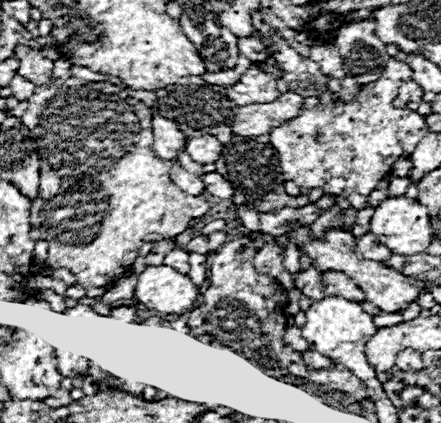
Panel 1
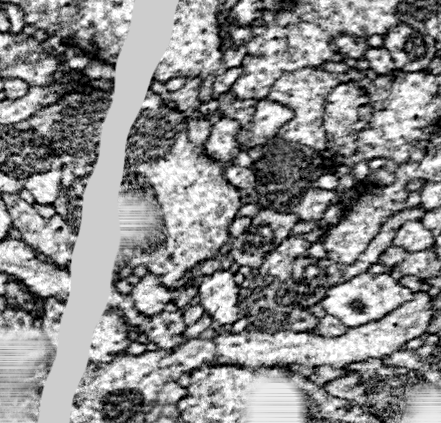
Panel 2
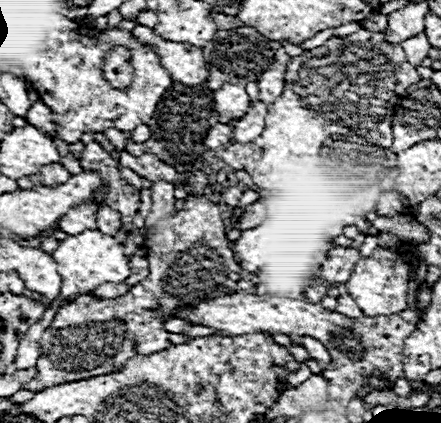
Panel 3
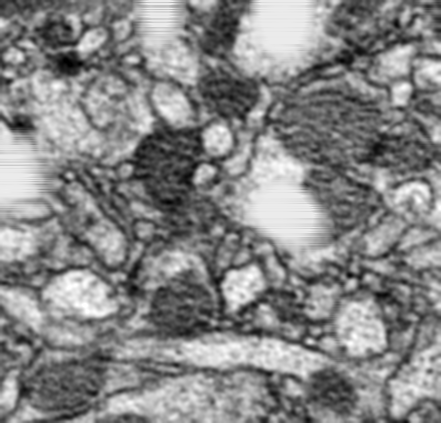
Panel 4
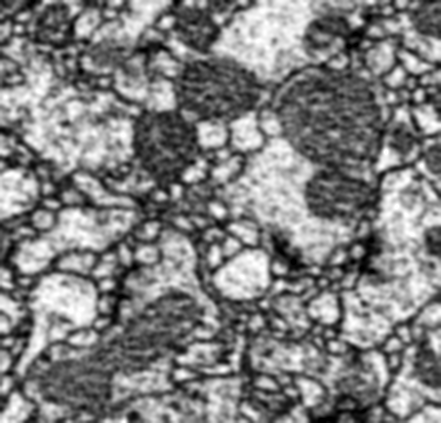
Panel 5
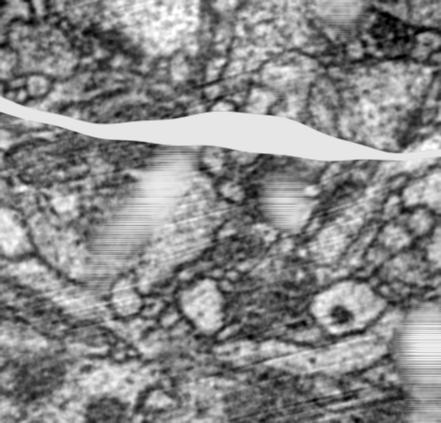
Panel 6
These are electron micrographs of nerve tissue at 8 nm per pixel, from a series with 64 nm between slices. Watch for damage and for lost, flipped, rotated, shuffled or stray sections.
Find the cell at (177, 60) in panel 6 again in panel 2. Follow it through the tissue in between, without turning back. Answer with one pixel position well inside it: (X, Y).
(186, 98)

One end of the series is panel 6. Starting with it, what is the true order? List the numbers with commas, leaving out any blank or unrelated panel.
6, 2, 4, 3, 1, 5

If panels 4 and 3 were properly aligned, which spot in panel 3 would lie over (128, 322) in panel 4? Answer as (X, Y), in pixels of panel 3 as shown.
(145, 284)

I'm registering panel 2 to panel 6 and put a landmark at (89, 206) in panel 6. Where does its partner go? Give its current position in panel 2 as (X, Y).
(73, 195)

